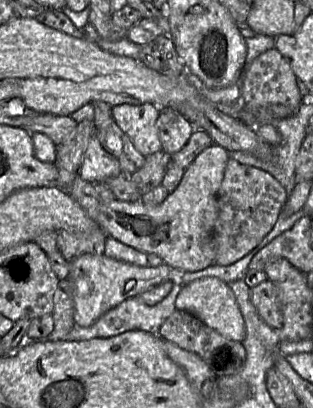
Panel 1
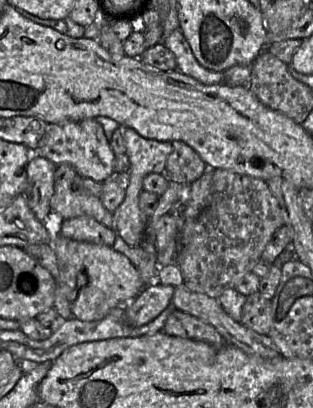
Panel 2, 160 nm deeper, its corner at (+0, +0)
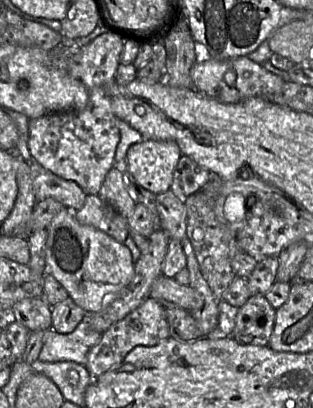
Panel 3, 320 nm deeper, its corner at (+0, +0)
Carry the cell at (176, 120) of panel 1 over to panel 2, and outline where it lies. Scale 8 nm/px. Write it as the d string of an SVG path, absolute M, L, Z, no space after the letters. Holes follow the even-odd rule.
M181 141L172 142L172 152L167 158L165 172L169 181L188 187L205 170L206 164L193 148Z

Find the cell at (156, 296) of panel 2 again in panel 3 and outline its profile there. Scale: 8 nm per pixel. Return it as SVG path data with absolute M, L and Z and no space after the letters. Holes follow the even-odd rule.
M148 298L102 334L101 340L89 351L85 367L93 378L97 378L120 365L136 346L155 346L168 337L170 333L166 308L155 299Z

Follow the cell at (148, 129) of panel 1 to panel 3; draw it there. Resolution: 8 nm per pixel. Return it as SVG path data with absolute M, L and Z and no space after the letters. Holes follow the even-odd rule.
M143 140L129 147L127 169L140 186L158 195L171 188L181 155L173 140Z

